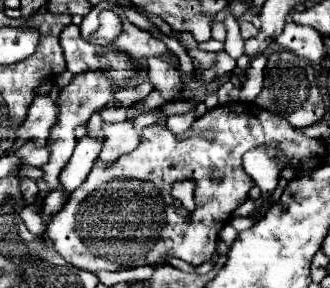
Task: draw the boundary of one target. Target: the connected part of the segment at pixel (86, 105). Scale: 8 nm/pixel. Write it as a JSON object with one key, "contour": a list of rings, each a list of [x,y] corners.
{"contour":[[[90,70],[90,72],[74,74],[70,84],[60,88],[58,124],[54,124],[54,128],[50,130],[50,136],[54,136],[54,140],[58,140],[58,144],[54,144],[54,152],[50,152],[50,160],[46,162],[46,168],[42,168],[44,170],[44,180],[48,182],[48,190],[58,188],[58,172],[66,166],[66,162],[70,160],[72,150],[76,146],[76,136],[74,136],[76,126],[86,122],[96,110],[102,110],[112,100],[112,96],[114,96],[112,94],[112,80],[110,80],[108,70]]]}

